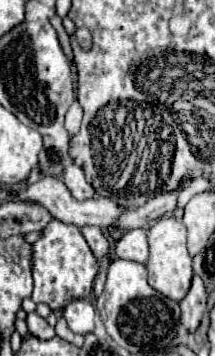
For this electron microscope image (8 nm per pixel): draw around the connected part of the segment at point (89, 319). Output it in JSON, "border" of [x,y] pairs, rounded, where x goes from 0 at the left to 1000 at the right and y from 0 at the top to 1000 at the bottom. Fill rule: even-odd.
{"border":[[[349,843],[293,871],[293,893],[349,938],[414,938],[442,927],[442,865],[414,843]]]}

